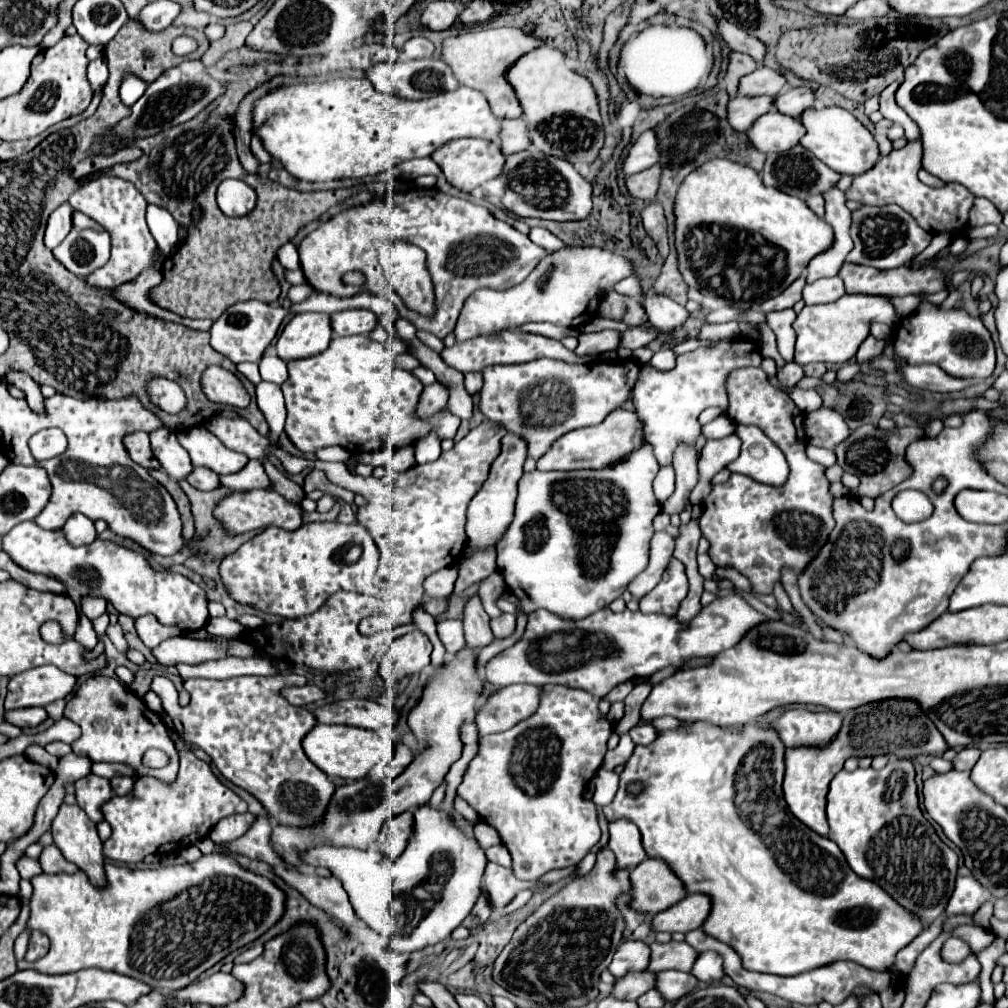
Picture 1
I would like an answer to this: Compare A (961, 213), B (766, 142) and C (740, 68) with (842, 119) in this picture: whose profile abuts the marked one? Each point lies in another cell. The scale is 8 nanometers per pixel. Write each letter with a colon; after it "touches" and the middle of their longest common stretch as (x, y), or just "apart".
A: touches (869, 169)
B: touches (805, 130)
C: apart

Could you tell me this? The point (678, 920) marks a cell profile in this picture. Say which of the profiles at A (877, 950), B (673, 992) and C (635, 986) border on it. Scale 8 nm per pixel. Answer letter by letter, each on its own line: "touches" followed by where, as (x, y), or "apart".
A: touches (711, 903)
B: apart
C: apart

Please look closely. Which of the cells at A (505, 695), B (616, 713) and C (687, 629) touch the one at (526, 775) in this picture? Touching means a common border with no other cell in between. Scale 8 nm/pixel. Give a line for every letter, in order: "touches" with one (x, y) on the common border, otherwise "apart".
A: touches (519, 721)
B: touches (607, 720)
C: touches (573, 687)

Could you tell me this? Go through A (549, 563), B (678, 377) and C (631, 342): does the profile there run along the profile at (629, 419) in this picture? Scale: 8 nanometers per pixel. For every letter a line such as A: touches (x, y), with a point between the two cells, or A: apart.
A: touches (592, 469)
B: touches (643, 427)
C: apart

